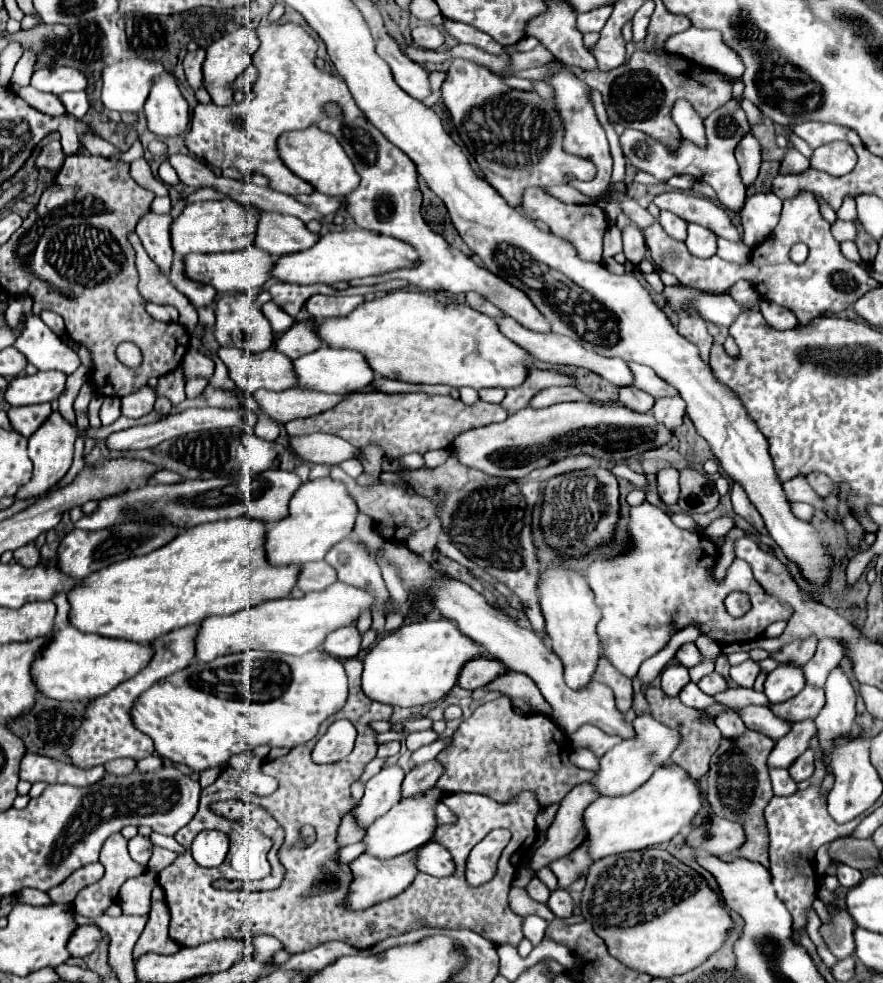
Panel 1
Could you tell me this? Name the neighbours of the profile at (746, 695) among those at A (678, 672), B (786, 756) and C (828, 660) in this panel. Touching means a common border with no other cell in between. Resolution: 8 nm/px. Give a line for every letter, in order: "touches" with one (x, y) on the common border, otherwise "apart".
A: apart
B: apart
C: apart

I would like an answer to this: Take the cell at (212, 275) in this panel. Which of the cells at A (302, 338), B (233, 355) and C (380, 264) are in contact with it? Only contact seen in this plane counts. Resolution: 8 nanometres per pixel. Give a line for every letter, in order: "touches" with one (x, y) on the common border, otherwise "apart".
A: apart
B: apart
C: touches (272, 268)

